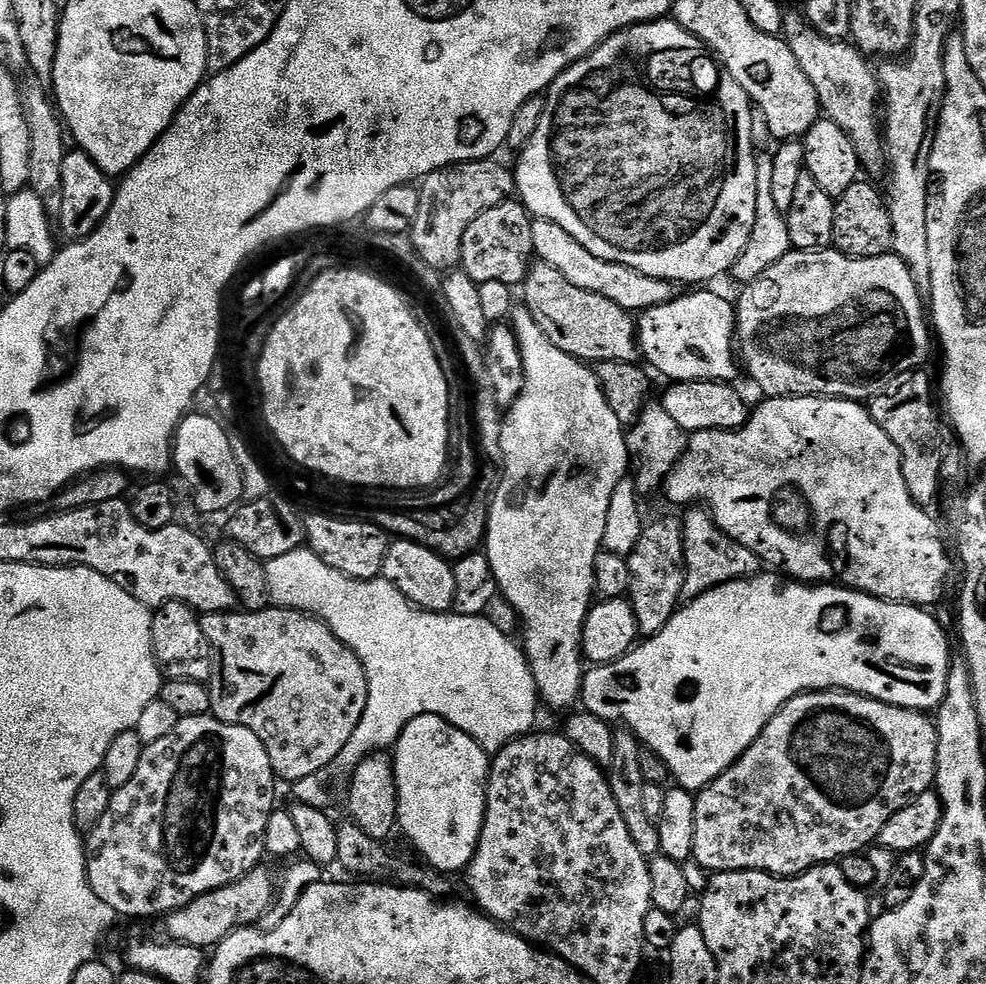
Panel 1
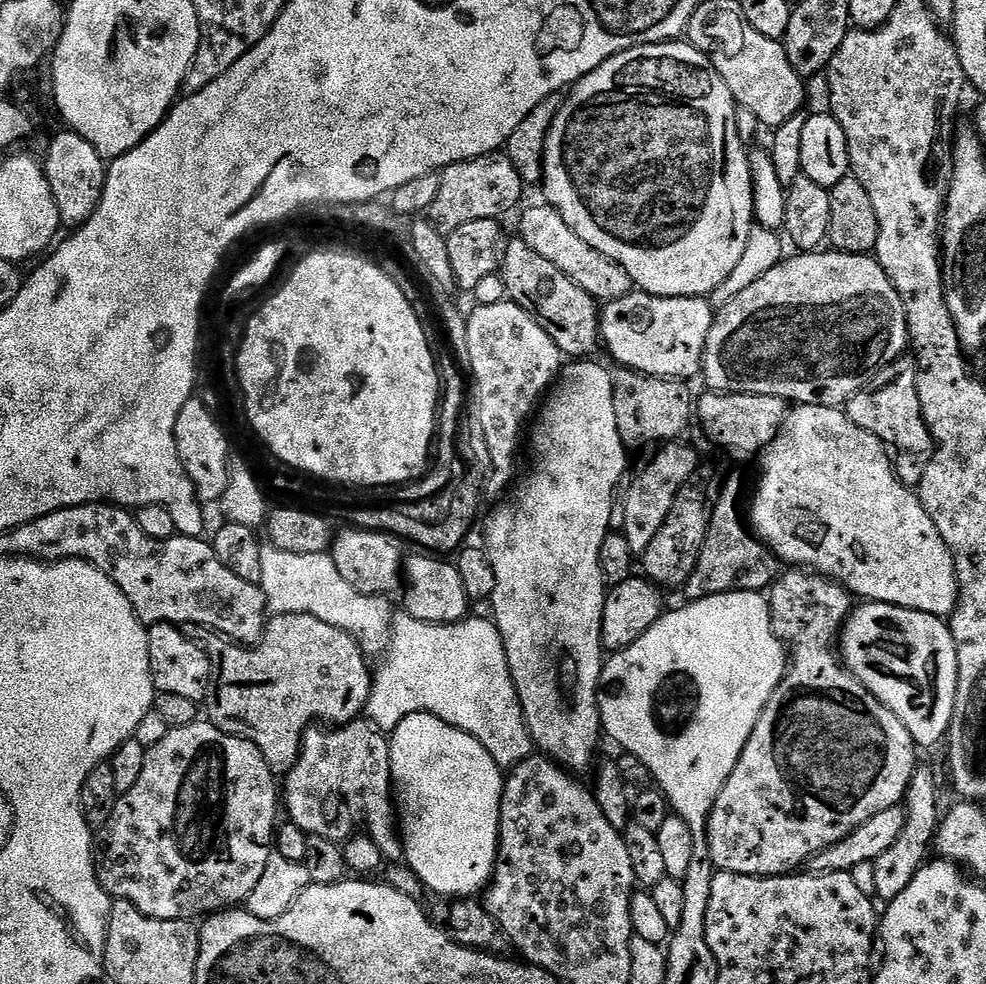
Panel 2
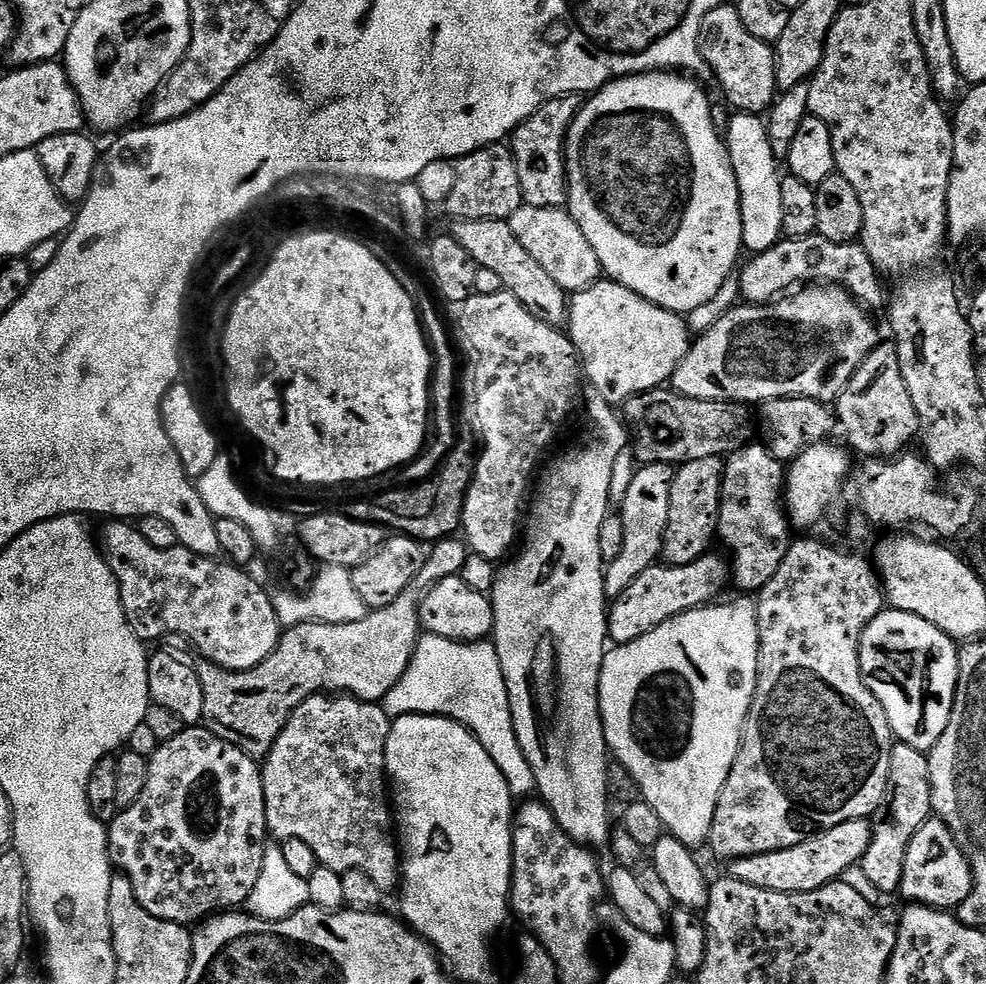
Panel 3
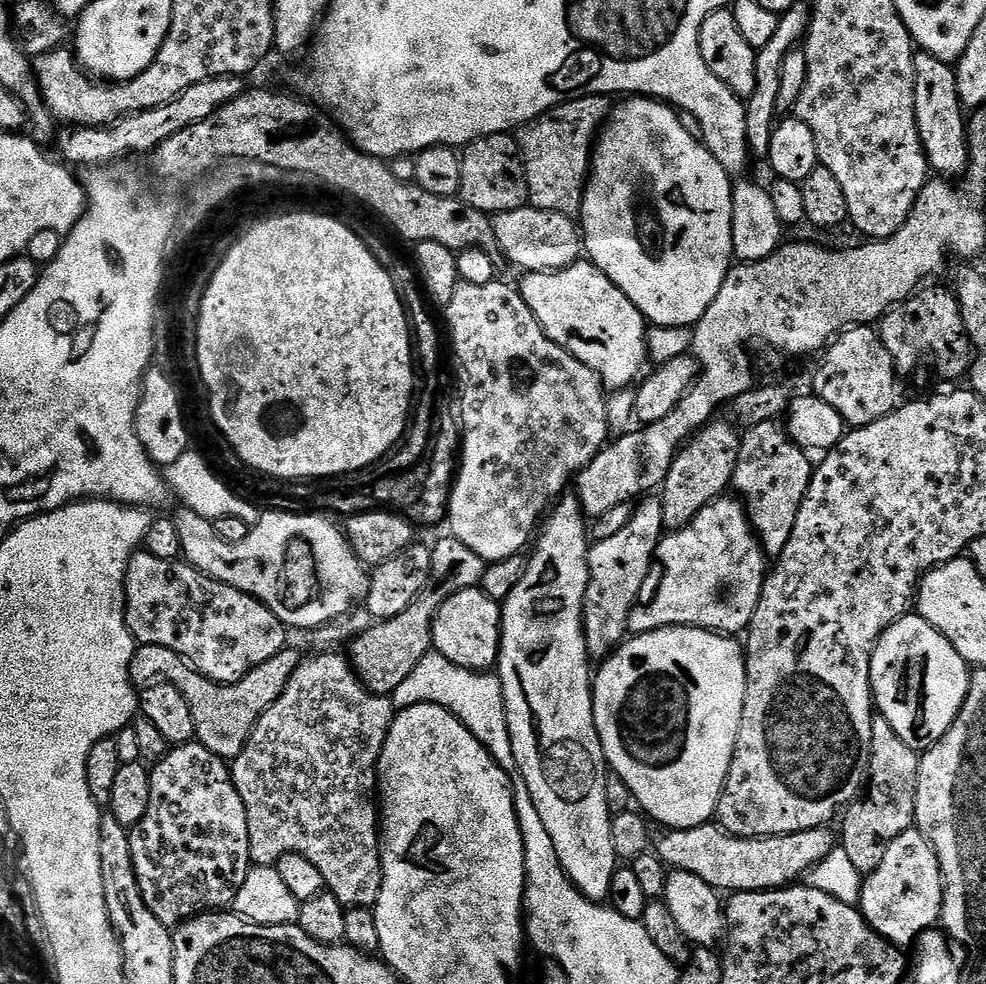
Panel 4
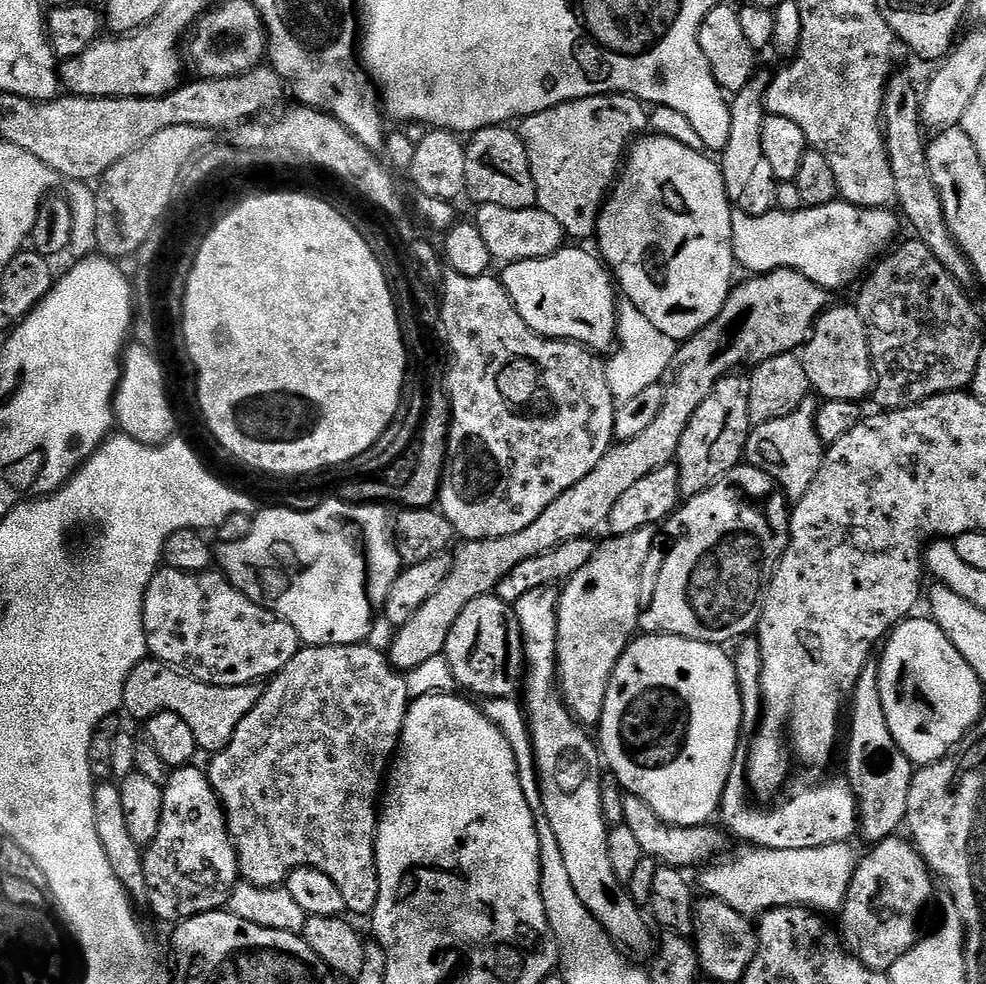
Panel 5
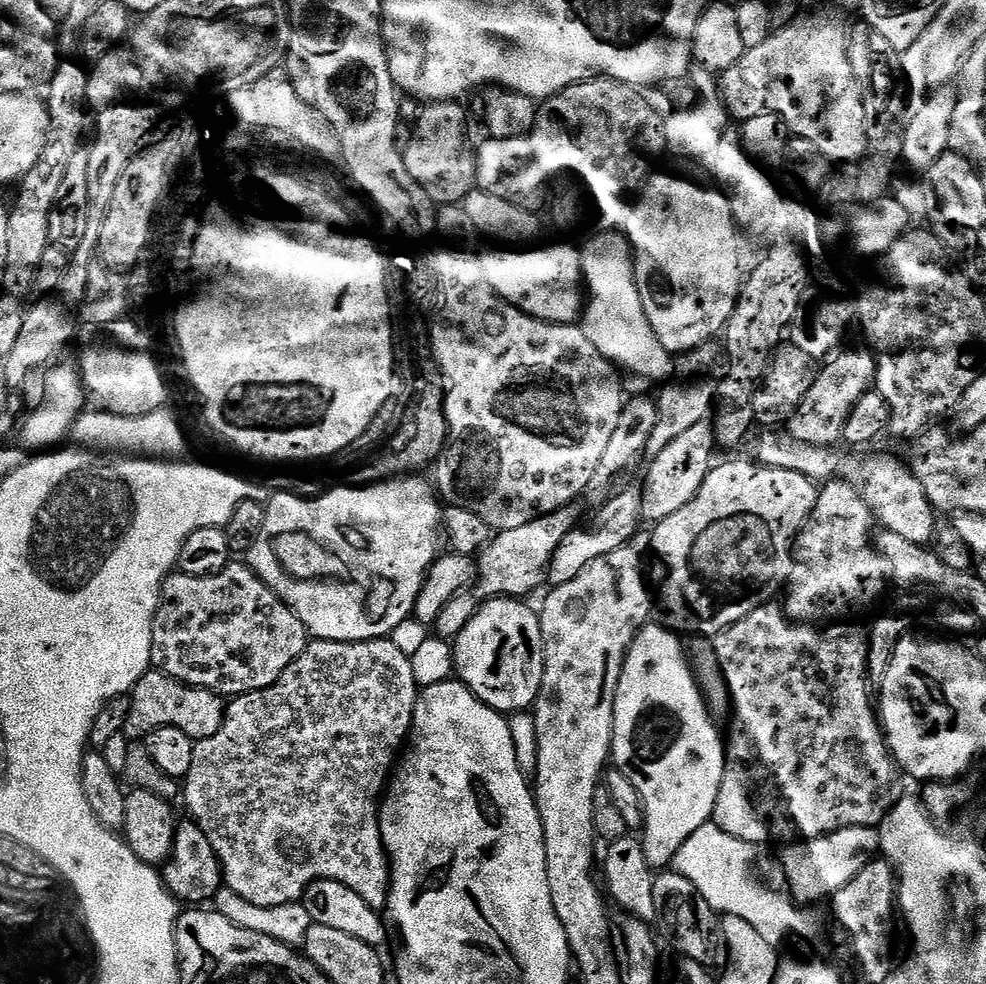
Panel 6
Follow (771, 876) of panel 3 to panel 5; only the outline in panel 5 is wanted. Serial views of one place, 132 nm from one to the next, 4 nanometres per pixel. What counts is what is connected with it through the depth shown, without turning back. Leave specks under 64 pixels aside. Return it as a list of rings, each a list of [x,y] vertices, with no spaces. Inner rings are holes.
[[[631,794],[623,797],[621,812],[624,815],[622,822],[626,826],[630,826],[630,831],[634,833],[638,846],[642,846],[645,857],[651,858],[661,865],[689,870],[688,868],[694,867],[695,864],[707,865],[709,861],[719,857],[725,851],[725,849],[723,850],[725,833],[719,827],[712,828],[711,823],[689,828],[675,827],[667,824],[662,818],[658,818],[658,814],[654,814],[654,810],[650,810],[650,806],[645,800],[640,800]]]

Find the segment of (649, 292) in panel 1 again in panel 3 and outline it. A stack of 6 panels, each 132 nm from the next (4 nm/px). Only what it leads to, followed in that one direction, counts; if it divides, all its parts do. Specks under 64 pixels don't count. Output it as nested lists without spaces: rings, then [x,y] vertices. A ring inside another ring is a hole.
[[[525,204],[507,222],[514,238],[522,242],[524,249],[533,256],[534,262],[538,262],[538,266],[542,266],[542,270],[546,270],[546,274],[550,274],[550,278],[554,278],[554,282],[558,282],[565,293],[581,292],[601,279],[602,269],[598,254],[594,254],[594,246],[590,246],[590,241],[586,234],[582,234],[578,222],[574,222],[572,215],[564,208],[539,208]]]

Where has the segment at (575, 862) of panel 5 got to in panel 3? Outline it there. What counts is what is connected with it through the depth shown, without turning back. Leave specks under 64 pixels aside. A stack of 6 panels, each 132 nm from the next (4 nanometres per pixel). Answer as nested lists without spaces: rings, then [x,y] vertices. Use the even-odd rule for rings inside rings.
[[[595,394],[589,395],[588,416],[596,427],[596,437],[585,448],[576,448],[565,456],[560,456],[548,469],[543,469],[538,480],[540,493],[531,501],[532,513],[527,513],[526,528],[528,533],[523,533],[522,543],[519,545],[520,557],[517,560],[509,559],[496,574],[496,581],[490,593],[492,609],[494,610],[494,626],[492,636],[498,654],[498,662],[502,666],[502,674],[506,682],[506,690],[510,698],[510,714],[514,718],[514,734],[518,734],[518,746],[522,746],[522,754],[526,754],[526,762],[530,762],[530,770],[534,770],[536,779],[536,792],[539,799],[547,804],[552,811],[552,817],[571,840],[585,846],[607,845],[610,840],[610,823],[608,824],[608,806],[610,799],[607,794],[607,768],[610,763],[608,743],[604,737],[604,723],[600,717],[600,667],[604,661],[608,639],[608,610],[604,595],[604,569],[606,562],[602,558],[602,550],[598,546],[598,530],[602,530],[602,522],[610,515],[608,508],[608,495],[612,492],[612,475],[616,472],[616,459],[626,444],[626,428],[618,419],[618,412],[613,405],[607,404],[603,398]]]

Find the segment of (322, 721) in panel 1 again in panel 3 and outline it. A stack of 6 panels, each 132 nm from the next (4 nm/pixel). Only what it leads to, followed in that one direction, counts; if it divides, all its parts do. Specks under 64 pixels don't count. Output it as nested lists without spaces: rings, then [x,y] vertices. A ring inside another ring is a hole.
[[[449,538],[437,540],[427,549],[424,565],[418,574],[414,574],[414,582],[390,602],[385,608],[371,609],[358,622],[345,624],[296,624],[281,635],[278,646],[266,662],[254,666],[245,672],[228,672],[212,661],[201,659],[195,665],[196,673],[202,684],[202,721],[203,727],[213,732],[218,738],[238,746],[247,756],[260,762],[268,755],[278,734],[282,732],[292,711],[310,696],[321,694],[347,694],[360,700],[373,702],[383,701],[384,696],[406,674],[406,666],[410,666],[410,658],[416,649],[416,641],[422,635],[418,609],[420,599],[427,594],[442,578],[450,578],[460,574],[464,564],[466,548],[459,539]]]

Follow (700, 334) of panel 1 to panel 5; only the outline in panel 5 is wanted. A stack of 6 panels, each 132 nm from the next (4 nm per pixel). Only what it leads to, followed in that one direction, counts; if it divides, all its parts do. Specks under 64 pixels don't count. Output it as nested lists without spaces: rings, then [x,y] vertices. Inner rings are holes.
[[[565,246],[559,248],[554,254],[550,254],[546,258],[534,258],[533,260],[519,260],[513,264],[504,264],[502,270],[504,273],[499,273],[498,279],[503,284],[506,291],[510,294],[510,298],[514,302],[514,306],[518,310],[518,314],[526,322],[526,326],[530,326],[530,330],[534,330],[540,336],[547,336],[550,340],[571,340],[573,344],[580,344],[584,348],[591,348],[597,354],[604,354],[604,351],[611,349],[616,344],[616,321],[618,319],[618,288],[614,283],[613,277],[610,275],[609,269],[602,263],[599,255],[587,252],[587,247],[584,246]]]

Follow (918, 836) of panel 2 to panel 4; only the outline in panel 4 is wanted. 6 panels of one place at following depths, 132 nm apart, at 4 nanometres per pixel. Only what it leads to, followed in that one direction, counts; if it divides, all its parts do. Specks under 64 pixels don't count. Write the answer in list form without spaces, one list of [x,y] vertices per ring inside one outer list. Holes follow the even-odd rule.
[[[877,715],[872,722],[872,757],[868,767],[868,783],[862,795],[853,800],[848,805],[844,816],[844,836],[842,832],[842,847],[850,857],[850,862],[861,874],[874,871],[878,862],[886,855],[886,850],[890,850],[890,842],[898,838],[907,828],[913,827],[916,823],[916,783],[918,782],[918,766],[920,765],[921,753],[915,748],[911,748],[886,722],[886,718]]]

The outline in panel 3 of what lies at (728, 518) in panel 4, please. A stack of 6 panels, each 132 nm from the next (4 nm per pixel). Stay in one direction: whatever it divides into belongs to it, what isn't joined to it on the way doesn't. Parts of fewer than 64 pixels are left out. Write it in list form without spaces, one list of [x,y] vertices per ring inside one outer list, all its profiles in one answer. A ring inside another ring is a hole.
[[[705,554],[684,566],[653,566],[638,574],[624,593],[611,601],[608,610],[609,641],[613,645],[629,644],[678,614],[713,603],[724,583],[729,583],[730,568],[723,555],[712,555]]]

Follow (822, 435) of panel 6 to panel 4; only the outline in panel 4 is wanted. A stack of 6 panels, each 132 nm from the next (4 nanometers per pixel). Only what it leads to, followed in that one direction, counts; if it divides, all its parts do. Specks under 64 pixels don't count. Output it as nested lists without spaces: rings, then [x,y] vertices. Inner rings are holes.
[[[767,420],[761,424],[753,424],[745,431],[740,445],[738,466],[734,470],[731,487],[736,488],[735,495],[742,501],[748,512],[748,520],[756,529],[756,535],[764,546],[769,557],[778,558],[782,550],[786,550],[786,542],[790,542],[790,534],[794,534],[794,522],[798,522],[798,510],[802,506],[804,496],[812,481],[813,461],[808,461],[809,453],[801,448],[779,423]]]

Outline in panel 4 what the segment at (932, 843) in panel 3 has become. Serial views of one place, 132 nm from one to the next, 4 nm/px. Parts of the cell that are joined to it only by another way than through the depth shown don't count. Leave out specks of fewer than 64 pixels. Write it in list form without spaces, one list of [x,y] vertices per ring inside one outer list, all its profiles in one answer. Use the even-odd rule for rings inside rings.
[[[907,828],[886,850],[882,862],[874,871],[863,877],[859,909],[868,925],[884,940],[901,950],[908,950],[920,939],[923,932],[941,923],[940,911],[944,905],[944,871],[938,854],[927,836],[919,828]]]

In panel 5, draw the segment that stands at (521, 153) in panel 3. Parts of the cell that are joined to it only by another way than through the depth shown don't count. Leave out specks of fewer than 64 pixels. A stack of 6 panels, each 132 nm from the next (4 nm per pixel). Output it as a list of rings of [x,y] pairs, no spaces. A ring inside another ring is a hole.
[[[607,92],[601,96],[591,96],[590,98],[578,98],[571,100],[565,104],[554,106],[550,110],[542,110],[533,116],[526,116],[519,121],[518,131],[522,142],[526,146],[526,154],[530,158],[530,174],[534,174],[534,186],[536,187],[536,203],[535,207],[541,208],[546,214],[550,214],[550,218],[555,218],[558,226],[564,228],[565,237],[574,239],[576,242],[588,242],[584,240],[592,240],[596,234],[596,223],[600,221],[600,210],[604,207],[604,202],[608,198],[608,193],[612,191],[612,186],[616,182],[617,176],[620,175],[621,167],[634,143],[634,141],[645,135],[650,128],[650,112],[643,100],[637,100],[634,96],[626,96],[623,92]]]

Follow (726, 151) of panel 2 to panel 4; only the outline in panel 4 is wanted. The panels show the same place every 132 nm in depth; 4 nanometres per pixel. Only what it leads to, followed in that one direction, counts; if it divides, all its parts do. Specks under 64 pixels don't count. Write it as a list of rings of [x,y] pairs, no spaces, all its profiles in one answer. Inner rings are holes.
[[[633,95],[631,98],[624,98],[621,100],[624,101],[622,101],[621,104],[619,101],[619,103],[613,107],[611,116],[604,121],[604,127],[601,128],[600,135],[596,137],[596,142],[592,149],[592,166],[588,174],[588,183],[584,185],[584,201],[580,207],[580,214],[578,217],[578,224],[582,229],[582,248],[586,253],[587,259],[591,261],[591,263],[596,264],[598,270],[602,270],[602,274],[606,274],[606,278],[610,278],[610,282],[614,282],[614,286],[618,286],[618,290],[622,290],[622,294],[626,294],[626,298],[630,298],[630,302],[634,302],[634,306],[638,306],[638,310],[644,315],[644,319],[649,325],[658,328],[692,328],[700,321],[702,314],[706,314],[710,302],[714,302],[714,298],[718,298],[718,290],[722,290],[722,282],[726,278],[729,268],[733,267],[734,264],[734,253],[732,250],[732,190],[734,187],[734,180],[728,169],[722,167],[716,155],[707,148],[703,139],[701,139],[693,129],[692,133],[691,130],[680,121],[680,119],[682,119],[681,113],[671,104],[651,96]]]

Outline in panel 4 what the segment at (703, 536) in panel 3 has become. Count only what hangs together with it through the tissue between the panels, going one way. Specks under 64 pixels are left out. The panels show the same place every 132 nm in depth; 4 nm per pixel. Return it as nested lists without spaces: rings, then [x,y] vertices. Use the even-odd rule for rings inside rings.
[[[720,419],[709,420],[681,447],[674,458],[670,466],[670,474],[666,474],[662,491],[658,496],[665,529],[675,530],[686,527],[707,504],[713,504],[727,493],[724,491],[729,491],[740,457],[742,432],[730,421]]]

